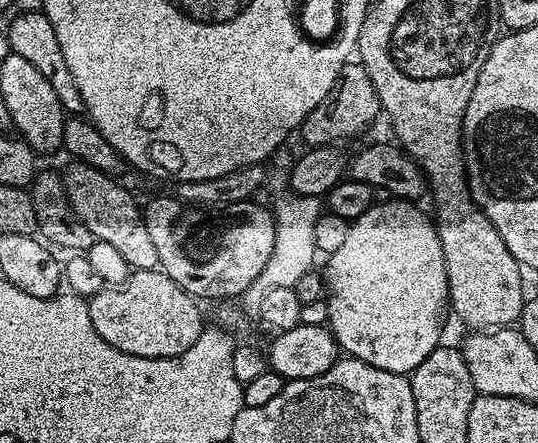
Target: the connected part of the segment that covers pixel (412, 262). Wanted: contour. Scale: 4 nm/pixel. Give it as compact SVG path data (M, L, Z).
M391 200L378 205L370 205L362 215L351 221L348 228L348 236L344 239L341 248L332 252L325 259L326 270L324 269L324 281L326 283L325 304L326 304L326 321L328 329L334 334L338 342L339 351L345 352L349 357L364 360L364 364L372 364L372 368L384 368L384 372L396 372L397 374L411 375L415 368L424 364L428 355L440 344L438 338L442 334L442 313L447 313L448 299L448 272L444 262L444 248L440 248L438 239L438 229L434 226L433 217L426 214L410 200Z

